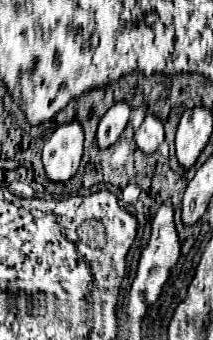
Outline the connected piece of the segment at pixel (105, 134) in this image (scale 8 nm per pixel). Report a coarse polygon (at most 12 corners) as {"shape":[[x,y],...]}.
{"shape":[[115,102],[99,120],[97,146],[117,142],[129,120],[129,104]]}

